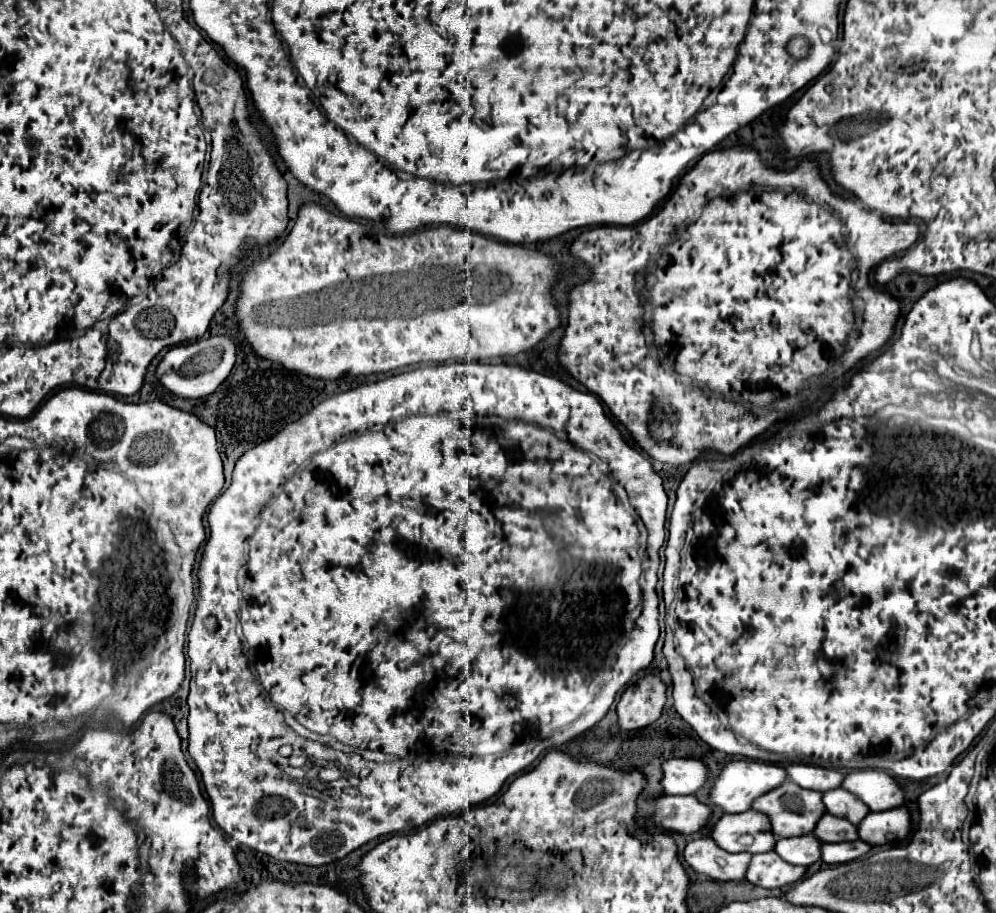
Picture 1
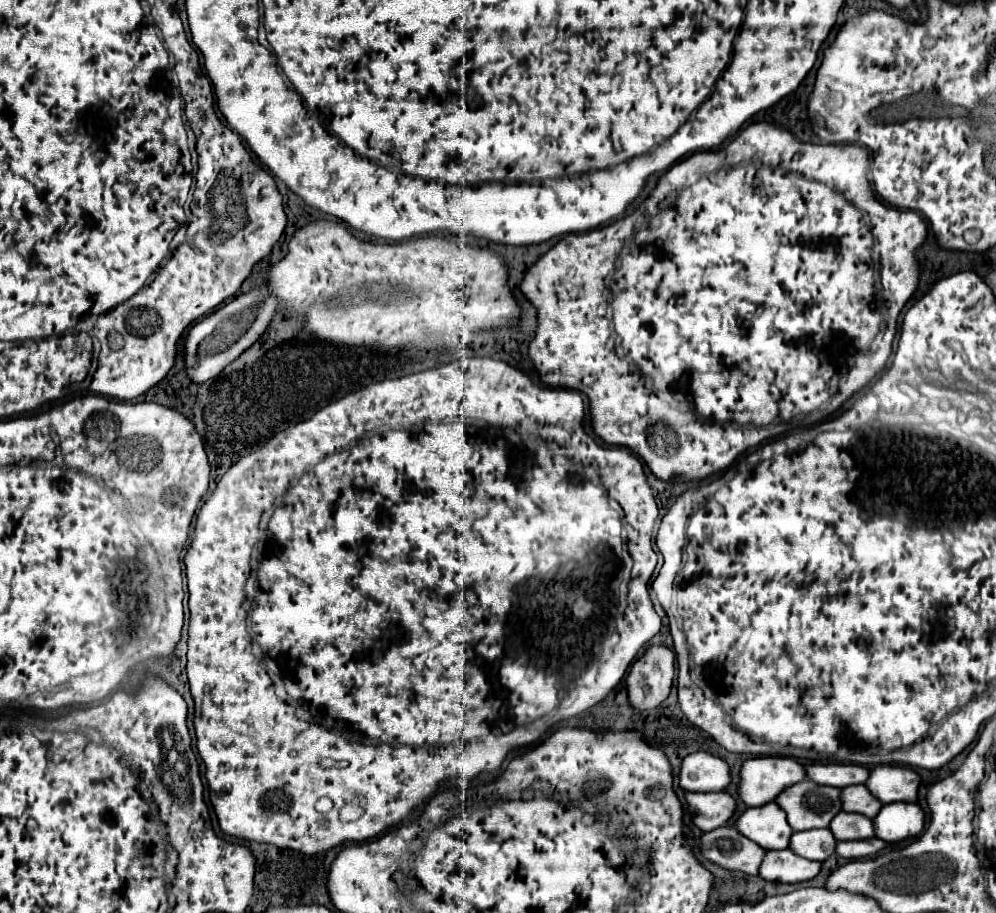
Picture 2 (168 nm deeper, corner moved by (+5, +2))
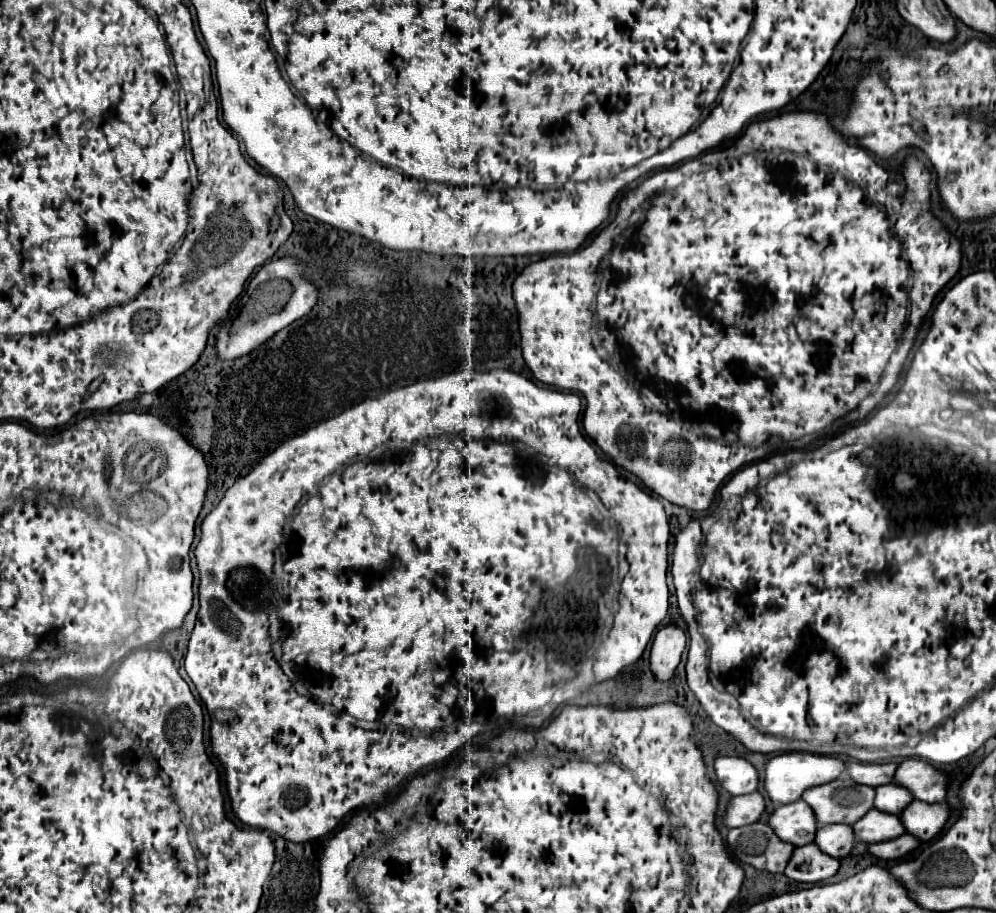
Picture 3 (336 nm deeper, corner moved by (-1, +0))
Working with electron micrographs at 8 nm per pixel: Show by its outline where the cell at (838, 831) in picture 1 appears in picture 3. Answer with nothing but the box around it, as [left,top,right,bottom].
[852,809,904,843]

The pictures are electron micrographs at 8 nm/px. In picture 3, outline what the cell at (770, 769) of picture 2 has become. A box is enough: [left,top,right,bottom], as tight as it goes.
[764,753,846,805]

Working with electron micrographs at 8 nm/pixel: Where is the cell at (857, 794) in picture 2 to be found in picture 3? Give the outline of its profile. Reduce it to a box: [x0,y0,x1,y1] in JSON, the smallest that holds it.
[874,783,912,815]

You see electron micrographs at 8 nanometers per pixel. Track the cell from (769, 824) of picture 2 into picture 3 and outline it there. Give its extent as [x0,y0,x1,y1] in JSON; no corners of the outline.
[768,801,816,847]

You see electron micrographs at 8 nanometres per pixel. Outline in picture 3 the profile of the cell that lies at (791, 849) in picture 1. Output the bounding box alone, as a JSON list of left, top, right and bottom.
[814,825,854,859]

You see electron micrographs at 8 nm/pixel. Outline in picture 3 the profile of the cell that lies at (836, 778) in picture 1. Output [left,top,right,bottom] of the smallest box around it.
[846,761,896,787]

